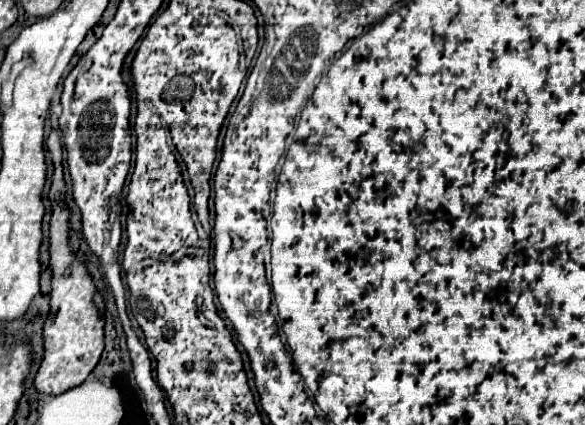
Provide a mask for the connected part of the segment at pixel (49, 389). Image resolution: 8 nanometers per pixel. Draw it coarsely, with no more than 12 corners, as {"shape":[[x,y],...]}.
{"shape":[[53,202],[51,312],[35,388],[79,386],[105,348],[97,288]]}

